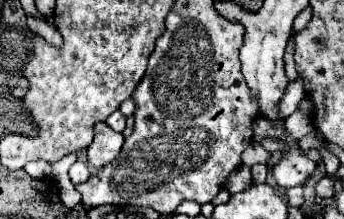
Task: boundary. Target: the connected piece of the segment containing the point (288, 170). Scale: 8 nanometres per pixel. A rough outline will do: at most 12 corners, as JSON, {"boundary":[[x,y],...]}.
{"boundary":[[285,127],[273,177],[285,189],[305,185],[317,163],[301,153]]}

